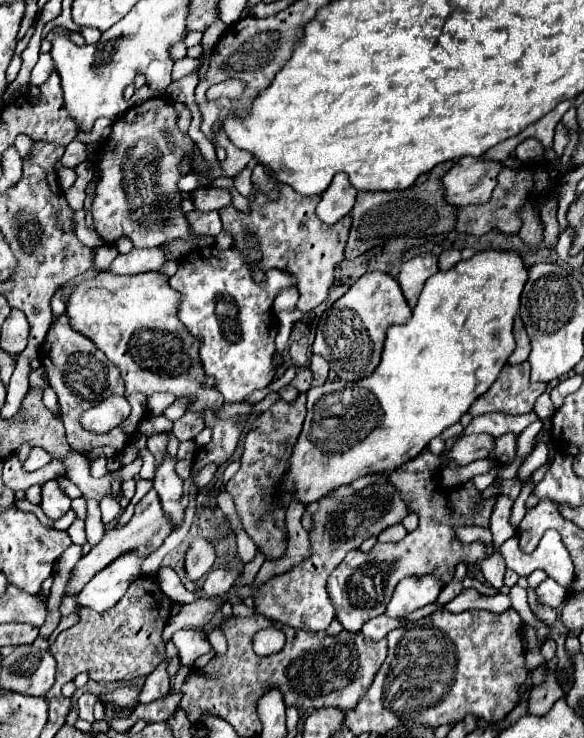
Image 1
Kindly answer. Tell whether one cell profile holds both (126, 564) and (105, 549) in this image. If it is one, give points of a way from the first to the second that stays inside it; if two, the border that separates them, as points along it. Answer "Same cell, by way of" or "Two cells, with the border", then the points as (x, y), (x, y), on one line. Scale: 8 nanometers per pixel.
Two cells, with the border (77, 595), (81, 593), (83, 587), (88, 585), (89, 581), (99, 571), (108, 567), (115, 559), (125, 555), (126, 552), (136, 551), (144, 558)

